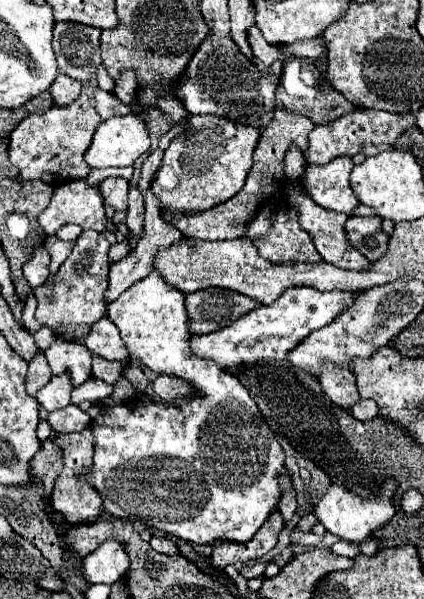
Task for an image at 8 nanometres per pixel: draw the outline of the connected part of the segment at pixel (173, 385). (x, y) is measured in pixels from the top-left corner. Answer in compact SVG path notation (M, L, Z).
M158 375L152 383L152 391L162 401L174 401L176 397L188 397L192 393L186 381L180 381L178 377L170 375Z

